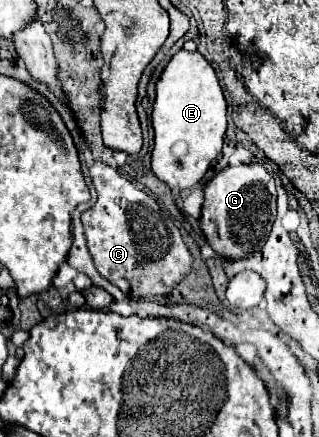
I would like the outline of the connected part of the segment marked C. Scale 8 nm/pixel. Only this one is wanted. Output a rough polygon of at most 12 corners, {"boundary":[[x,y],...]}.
{"boundary":[[94,162],[82,214],[100,276],[170,294],[192,266],[152,196]]}

